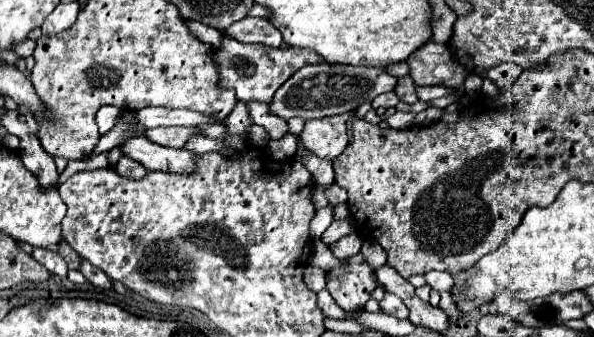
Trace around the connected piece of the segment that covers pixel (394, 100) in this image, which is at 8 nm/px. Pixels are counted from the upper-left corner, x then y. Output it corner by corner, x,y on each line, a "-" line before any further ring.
391,91
391,93
383,93
383,95
377,95
375,99
373,99
373,109
379,109
379,107
383,107
383,109
387,109
387,107
395,107
399,103
399,97
395,95
395,91

